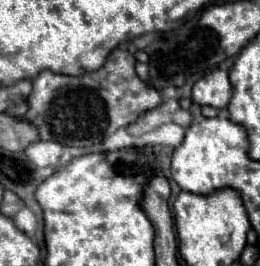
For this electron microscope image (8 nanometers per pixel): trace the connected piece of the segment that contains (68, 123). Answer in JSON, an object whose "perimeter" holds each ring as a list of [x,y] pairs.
{"perimeter":[[[115,48],[103,68],[81,76],[63,76],[51,70],[39,72],[33,80],[33,90],[27,96],[27,112],[23,122],[39,130],[39,140],[55,140],[65,146],[101,144],[117,128],[123,128],[139,118],[139,114],[155,108],[161,102],[155,88],[143,88],[143,80],[135,72],[135,56]]]}

